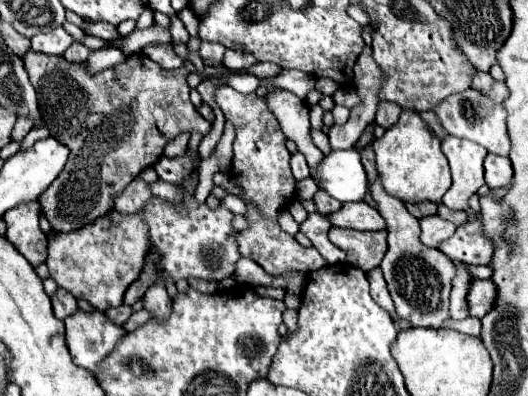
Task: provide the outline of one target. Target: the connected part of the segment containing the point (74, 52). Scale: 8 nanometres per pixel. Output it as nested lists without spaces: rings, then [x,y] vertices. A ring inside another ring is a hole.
[[[73,43],[65,53],[63,53],[63,57],[67,59],[67,61],[77,61],[77,63],[81,63],[81,61],[87,61],[87,55],[91,53],[91,49],[87,49],[87,47],[83,47],[81,43]]]

